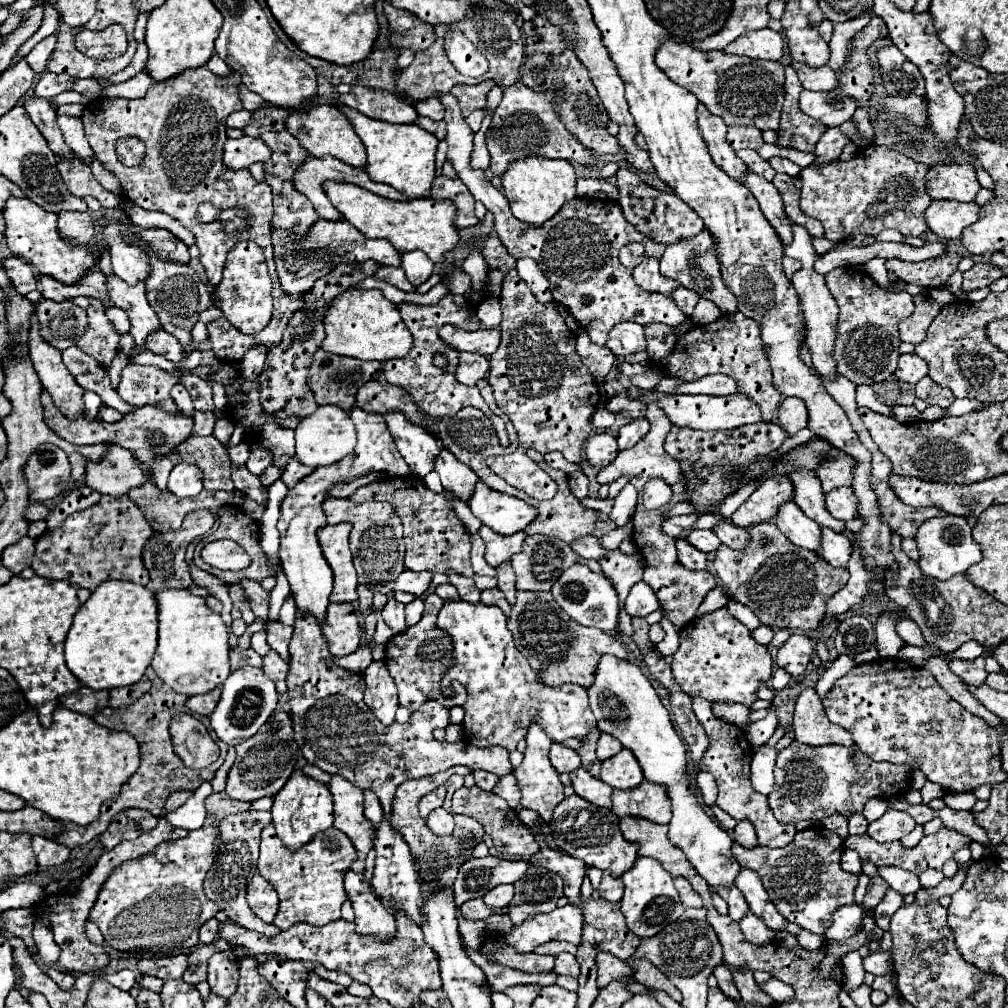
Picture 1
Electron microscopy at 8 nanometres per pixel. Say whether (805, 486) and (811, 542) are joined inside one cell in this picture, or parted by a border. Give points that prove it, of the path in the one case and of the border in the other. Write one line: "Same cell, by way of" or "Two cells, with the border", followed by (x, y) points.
Two cells, with the border (793, 501), (808, 517), (810, 517), (810, 519), (816, 521), (816, 523), (818, 523), (818, 525), (820, 525), (821, 528)

